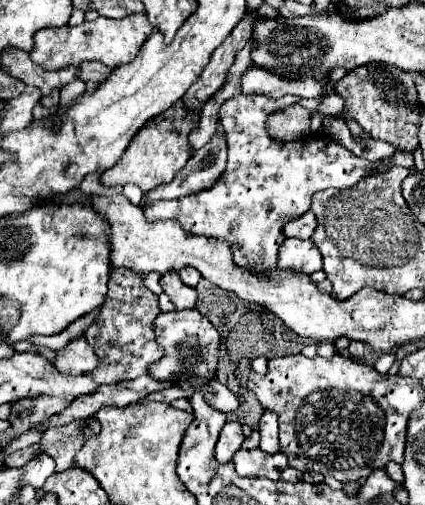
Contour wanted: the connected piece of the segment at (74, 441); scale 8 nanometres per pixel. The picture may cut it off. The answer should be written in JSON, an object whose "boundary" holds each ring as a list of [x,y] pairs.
{"boundary":[[[72,422],[60,428],[48,428],[42,436],[42,444],[46,444],[46,452],[56,460],[56,470],[68,470],[72,466],[74,454],[82,448],[80,438],[76,434],[80,422]]]}

